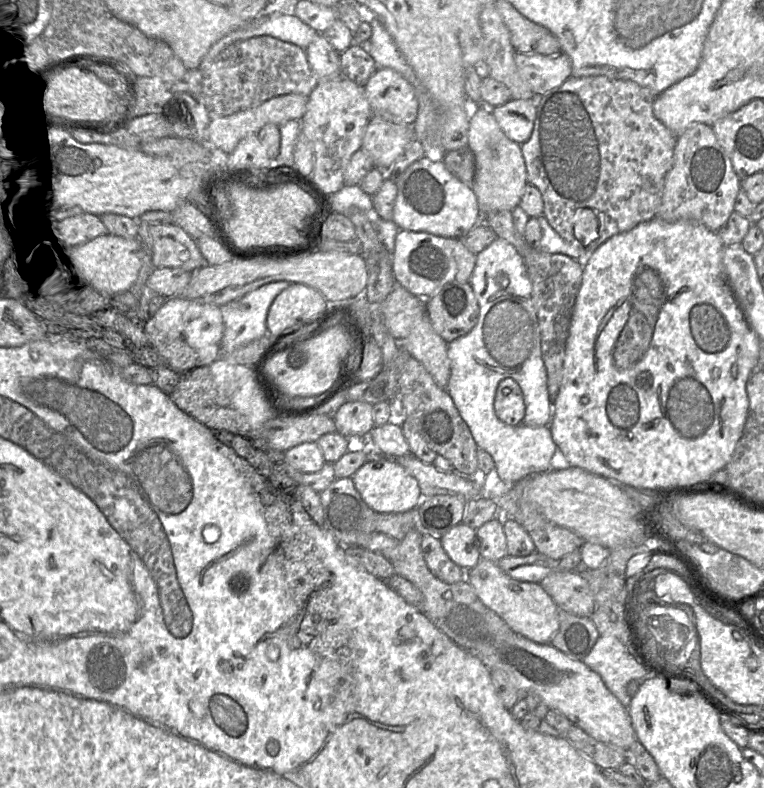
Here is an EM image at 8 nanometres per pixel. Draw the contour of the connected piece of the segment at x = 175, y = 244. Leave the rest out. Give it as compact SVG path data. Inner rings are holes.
M139 220L138 238L144 252L153 244L154 268L181 268L196 271L207 265L197 241L175 224L151 224Z

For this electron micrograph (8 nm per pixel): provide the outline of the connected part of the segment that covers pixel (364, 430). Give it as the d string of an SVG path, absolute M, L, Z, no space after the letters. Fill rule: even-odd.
M348 401L337 411L334 421L340 434L349 439L366 441L375 427L373 404Z

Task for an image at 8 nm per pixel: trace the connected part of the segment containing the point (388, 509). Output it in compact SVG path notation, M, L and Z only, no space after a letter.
M382 454L371 456L351 478L363 500L377 513L405 512L417 508L423 498L417 479L395 459Z

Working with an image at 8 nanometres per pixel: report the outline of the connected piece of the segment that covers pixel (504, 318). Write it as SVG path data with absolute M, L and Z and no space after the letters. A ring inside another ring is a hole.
M500 237L476 254L476 264L469 283L478 302L479 317L469 333L448 343L447 356L451 371L447 392L467 424L477 447L491 455L501 481L505 485L512 485L529 474L552 470L551 460L557 451L549 430L551 401L541 354L538 319L531 298L532 284L521 255L512 244ZM505 378L515 380L523 394L525 416L519 426L506 425L494 412L496 389Z

